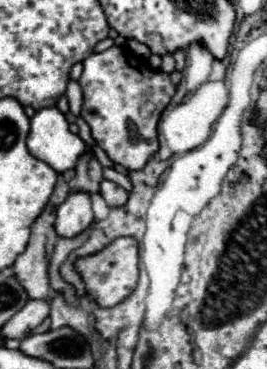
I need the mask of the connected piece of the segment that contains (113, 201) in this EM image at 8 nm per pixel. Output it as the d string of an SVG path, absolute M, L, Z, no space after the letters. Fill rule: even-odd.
M108 179L102 181L100 193L102 193L102 197L106 199L106 203L108 203L110 207L120 207L120 205L124 205L124 203L128 201L126 189L120 187L120 185L116 185L116 183L112 183L112 181L108 181Z

